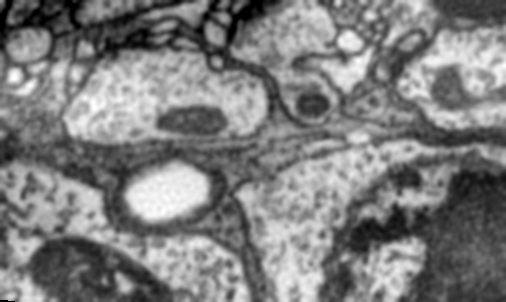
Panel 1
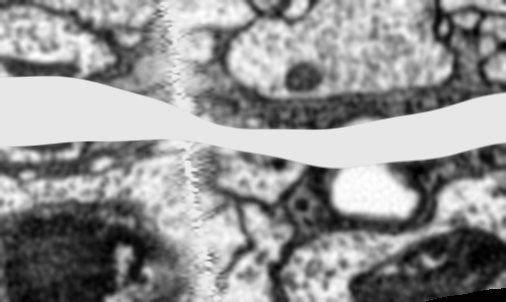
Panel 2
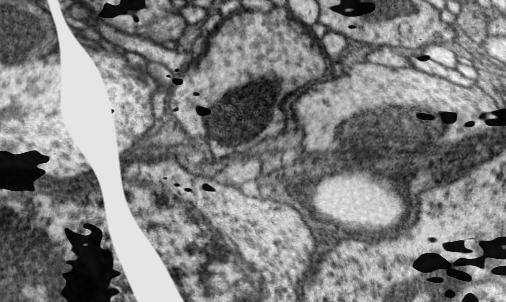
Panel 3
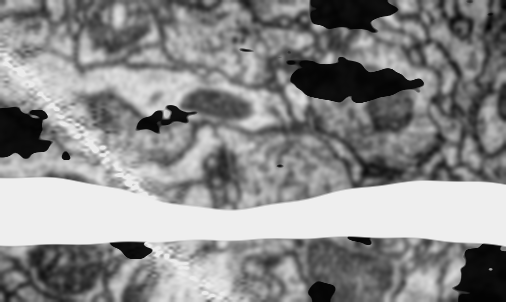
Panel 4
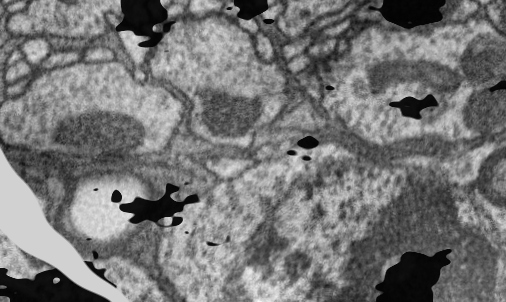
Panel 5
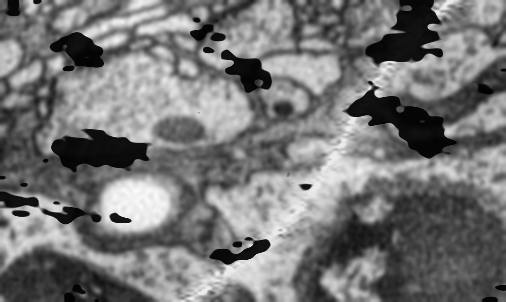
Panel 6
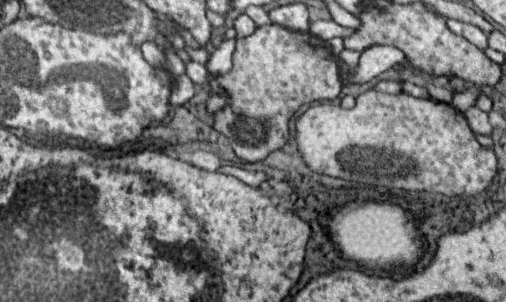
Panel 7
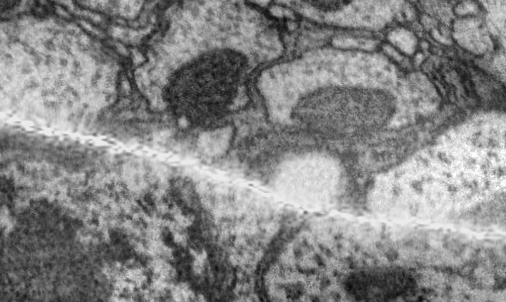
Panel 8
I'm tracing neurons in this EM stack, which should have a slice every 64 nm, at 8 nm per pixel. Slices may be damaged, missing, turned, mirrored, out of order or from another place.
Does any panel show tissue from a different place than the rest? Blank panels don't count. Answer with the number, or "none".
4

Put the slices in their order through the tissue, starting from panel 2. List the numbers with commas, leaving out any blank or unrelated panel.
2, 6, 1, 7, 5, 3, 8

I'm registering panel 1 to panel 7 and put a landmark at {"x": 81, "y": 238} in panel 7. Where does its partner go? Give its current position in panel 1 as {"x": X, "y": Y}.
{"x": 465, "y": 229}

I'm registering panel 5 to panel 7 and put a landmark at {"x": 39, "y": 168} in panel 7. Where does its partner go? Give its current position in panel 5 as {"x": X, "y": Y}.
{"x": 434, "y": 183}

